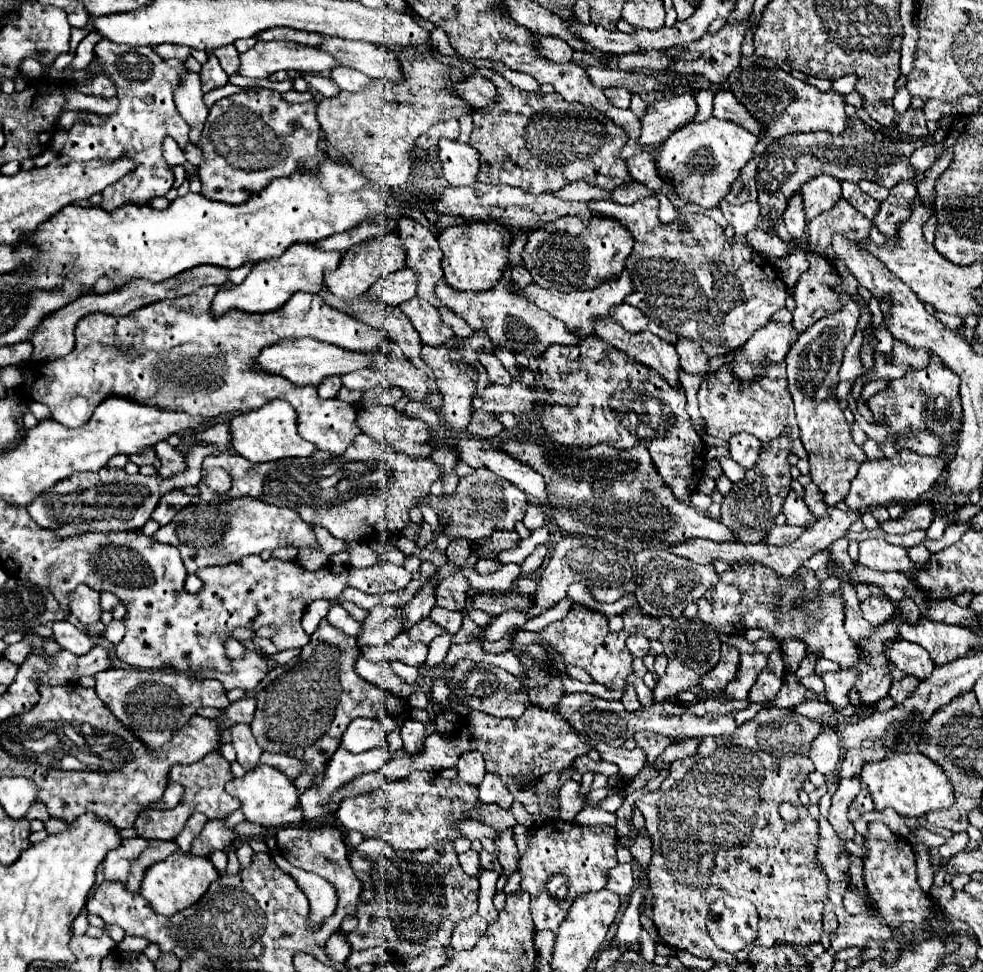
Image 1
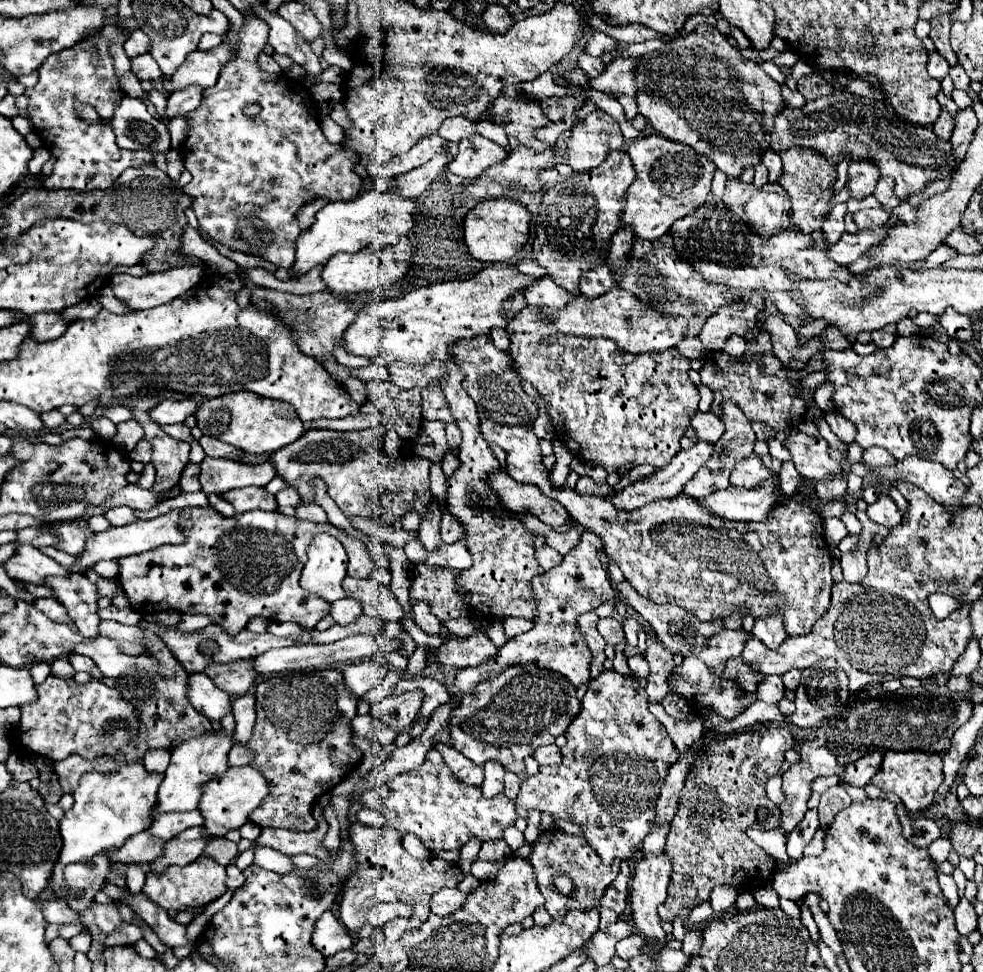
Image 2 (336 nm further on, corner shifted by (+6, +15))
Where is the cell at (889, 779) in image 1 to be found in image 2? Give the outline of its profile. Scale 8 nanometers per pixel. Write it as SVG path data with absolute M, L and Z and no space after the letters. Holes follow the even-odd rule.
M919 751L885 753L883 765L879 773L871 779L871 783L877 785L881 791L895 793L909 813L913 815L923 813L935 801L935 791L943 783L943 761L935 753L919 753Z

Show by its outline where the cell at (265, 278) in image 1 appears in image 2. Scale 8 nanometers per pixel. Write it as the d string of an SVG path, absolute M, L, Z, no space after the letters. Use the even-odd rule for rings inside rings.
M365 191L363 195L351 201L331 201L315 215L317 221L313 223L313 227L299 235L297 259L291 271L303 275L315 265L327 263L327 259L339 251L355 253L373 243L377 247L391 247L411 231L413 215L415 215L415 201L401 197L397 191L387 193Z

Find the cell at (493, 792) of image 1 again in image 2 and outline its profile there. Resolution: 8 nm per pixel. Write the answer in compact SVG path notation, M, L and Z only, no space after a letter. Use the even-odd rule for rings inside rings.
M487 761L483 765L483 771L485 771L485 781L481 783L481 791L485 797L495 797L497 793L503 791L505 769L497 761Z

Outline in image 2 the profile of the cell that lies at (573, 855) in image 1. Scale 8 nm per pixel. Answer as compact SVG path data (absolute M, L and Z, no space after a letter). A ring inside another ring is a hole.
M545 831L533 845L533 855L529 861L535 869L537 885L545 897L545 909L551 913L553 921L561 921L571 909L587 911L591 907L599 907L601 895L619 873L619 861L613 865L603 865L599 855L583 837L567 835L563 831Z

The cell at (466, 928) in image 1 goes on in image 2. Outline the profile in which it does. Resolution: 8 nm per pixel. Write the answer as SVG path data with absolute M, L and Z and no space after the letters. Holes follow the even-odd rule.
M441 889L429 901L431 913L435 913L435 915L449 915L449 913L453 913L453 911L463 907L465 897L467 895L463 891L459 891L459 889Z

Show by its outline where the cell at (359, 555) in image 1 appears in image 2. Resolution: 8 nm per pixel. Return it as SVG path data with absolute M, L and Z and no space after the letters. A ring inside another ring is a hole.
M311 503L311 505L299 505L295 509L295 517L297 519L307 519L307 521L313 521L313 523L327 523L325 511L319 505L315 505L315 503Z

